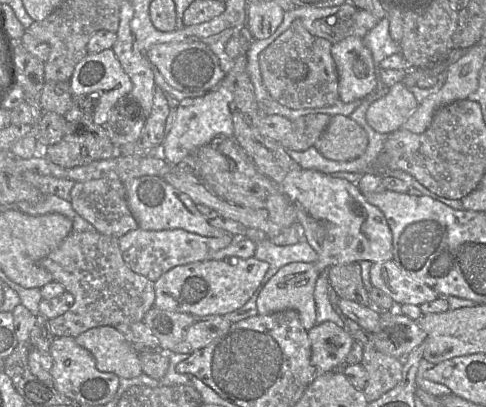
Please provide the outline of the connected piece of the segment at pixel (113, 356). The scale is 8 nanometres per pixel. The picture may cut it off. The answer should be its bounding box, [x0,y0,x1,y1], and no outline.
[75,326,143,379]

